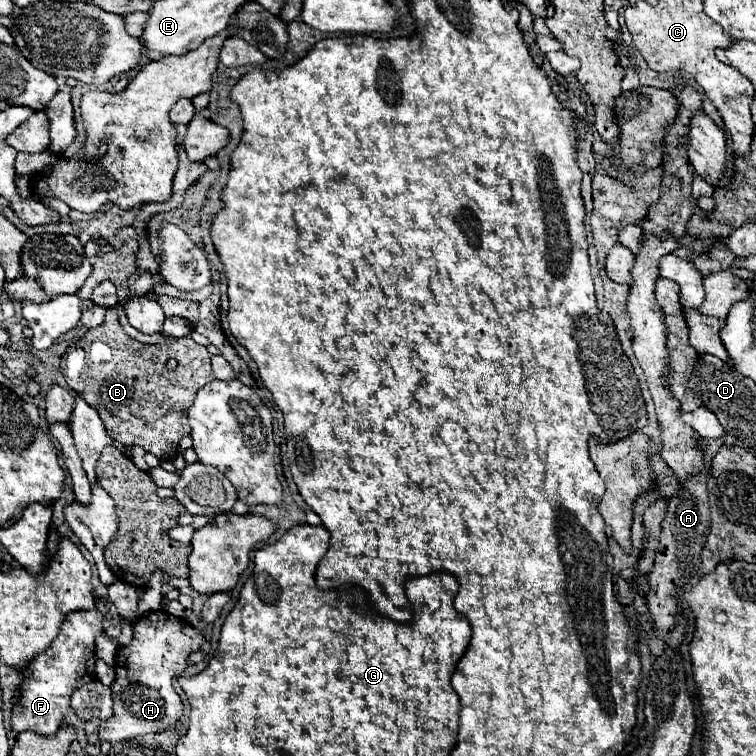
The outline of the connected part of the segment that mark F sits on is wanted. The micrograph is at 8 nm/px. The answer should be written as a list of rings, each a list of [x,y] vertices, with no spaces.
[[[98,608],[92,610],[76,610],[70,612],[64,622],[60,634],[54,638],[50,648],[30,664],[26,664],[20,672],[22,686],[18,692],[18,698],[12,698],[12,734],[18,736],[20,732],[32,730],[40,736],[54,736],[60,726],[66,710],[70,708],[70,696],[74,690],[78,690],[82,684],[92,682],[94,676],[94,640],[102,634],[102,614]]]

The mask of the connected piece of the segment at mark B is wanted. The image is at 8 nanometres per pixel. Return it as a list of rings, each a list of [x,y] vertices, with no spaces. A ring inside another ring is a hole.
[[[106,310],[106,318],[100,326],[90,328],[80,340],[76,340],[66,354],[62,356],[62,374],[70,390],[82,394],[88,404],[92,404],[106,426],[106,432],[114,436],[120,444],[142,446],[146,452],[152,452],[158,460],[174,460],[178,454],[178,442],[190,434],[190,424],[186,420],[186,412],[192,406],[194,396],[202,386],[214,380],[210,368],[210,354],[206,346],[196,344],[190,336],[180,340],[166,340],[160,344],[142,344],[128,336],[118,322],[114,310]],[[176,358],[178,368],[168,370],[166,360]]]

